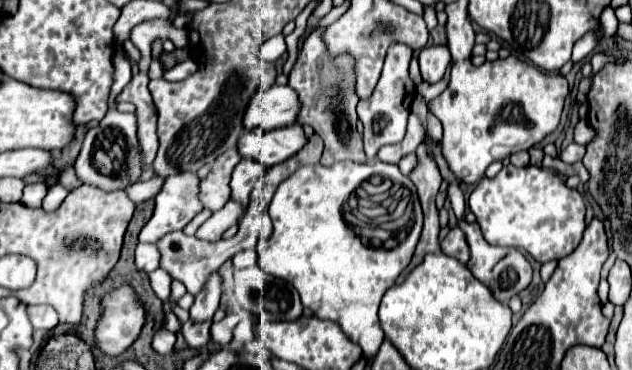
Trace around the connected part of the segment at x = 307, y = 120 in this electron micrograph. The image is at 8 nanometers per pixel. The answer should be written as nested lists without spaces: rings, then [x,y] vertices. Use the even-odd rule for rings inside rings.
[[[317,28],[303,40],[297,62],[293,64],[293,70],[289,74],[289,86],[297,90],[303,106],[299,114],[299,122],[313,126],[315,132],[325,140],[325,154],[321,160],[323,166],[331,166],[341,160],[365,162],[363,140],[357,132],[355,106],[359,98],[355,94],[353,56],[351,54],[329,56],[325,50],[323,32],[325,28]]]

